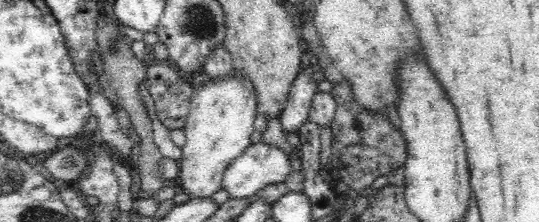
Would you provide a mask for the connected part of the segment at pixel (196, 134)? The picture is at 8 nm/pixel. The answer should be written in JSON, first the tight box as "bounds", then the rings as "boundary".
{"bounds":[177,70,257,200],"boundary":[[[235,70],[230,72],[230,76],[217,80],[209,80],[194,89],[189,106],[189,114],[183,128],[186,143],[181,147],[182,157],[177,160],[179,166],[178,186],[190,196],[189,200],[202,200],[208,198],[222,188],[221,182],[224,171],[238,158],[248,146],[250,137],[254,132],[254,120],[257,116],[257,96],[255,88],[249,78],[238,76]]]}

